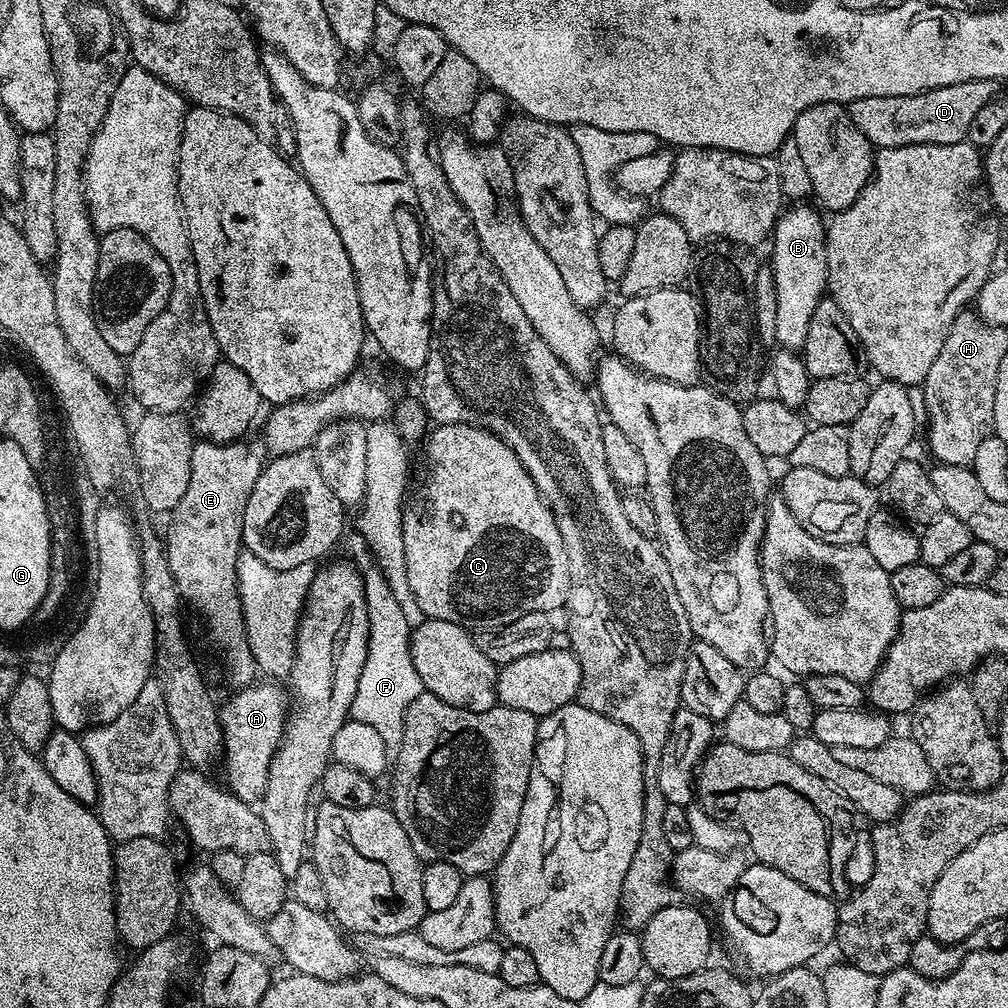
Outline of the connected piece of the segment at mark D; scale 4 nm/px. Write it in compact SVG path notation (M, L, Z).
M971 80L919 92L913 96L858 98L847 105L852 121L877 149L911 144L959 144L970 130L970 122L986 102L996 99L995 80Z

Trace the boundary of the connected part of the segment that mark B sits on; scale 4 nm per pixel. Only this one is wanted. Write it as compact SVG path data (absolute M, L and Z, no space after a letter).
M800 202L792 208L783 213L780 219L776 222L776 227L771 229L770 238L772 238L772 259L770 259L770 265L774 274L775 289L778 294L778 314L775 315L775 329L777 330L776 344L782 348L791 348L793 350L803 349L804 343L806 342L806 334L810 331L810 318L814 315L814 310L818 306L820 300L825 299L828 290L828 259L826 258L826 238L824 237L826 231L826 220L825 217L820 217L821 213L817 211L815 207L811 208L811 203Z

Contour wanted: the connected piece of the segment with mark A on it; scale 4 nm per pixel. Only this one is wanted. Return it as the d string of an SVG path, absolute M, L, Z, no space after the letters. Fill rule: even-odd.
M253 682L241 687L228 701L219 705L220 730L224 735L224 776L228 779L227 791L236 796L242 803L252 806L261 799L267 786L267 775L270 774L271 759L280 746L284 734L284 723L288 720L290 696L287 691L280 689L276 682Z

